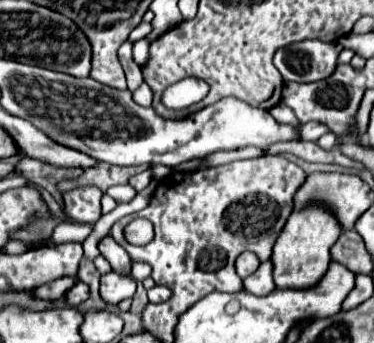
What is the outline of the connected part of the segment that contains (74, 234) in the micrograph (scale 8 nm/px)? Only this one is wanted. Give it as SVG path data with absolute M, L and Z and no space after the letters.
M61 223L53 231L53 243L69 243L79 241L83 243L85 237L91 233L91 225L75 225L75 223Z

